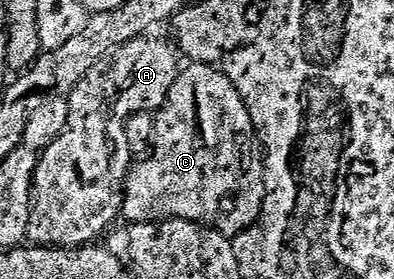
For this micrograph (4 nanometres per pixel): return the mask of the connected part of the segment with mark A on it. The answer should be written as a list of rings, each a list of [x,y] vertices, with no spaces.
[[[141,37],[122,45],[108,59],[94,65],[88,76],[78,81],[78,89],[74,89],[74,93],[68,96],[70,121],[66,121],[66,133],[62,133],[62,137],[58,137],[54,145],[44,150],[36,164],[32,217],[28,230],[28,239],[35,246],[57,249],[86,247],[95,244],[99,240],[96,238],[116,218],[121,218],[124,210],[124,188],[134,166],[132,147],[128,144],[128,122],[132,115],[140,115],[143,111],[159,112],[168,100],[168,94],[178,74],[177,52],[173,44],[152,38],[156,37]]]

